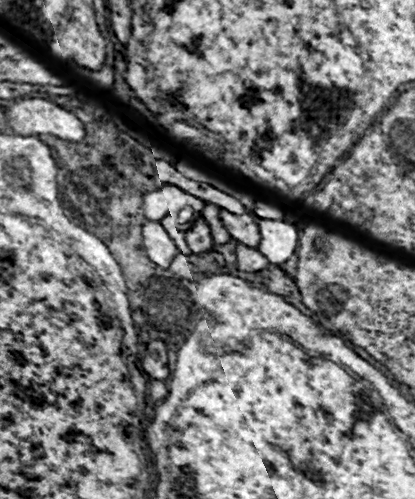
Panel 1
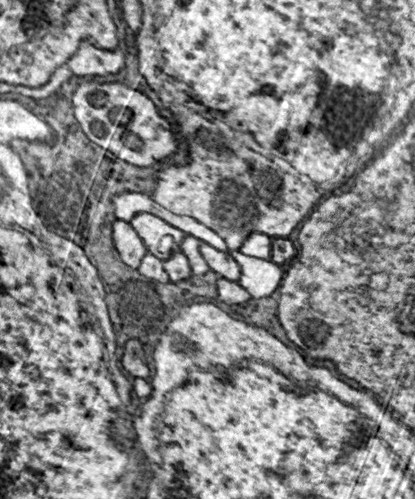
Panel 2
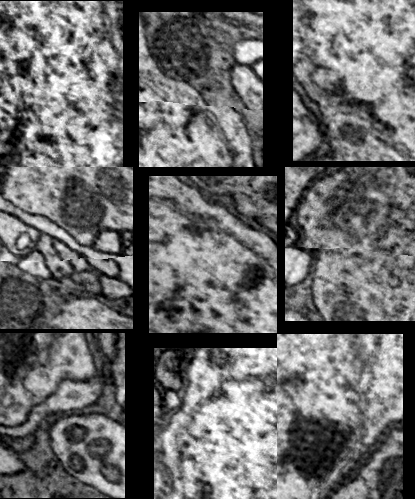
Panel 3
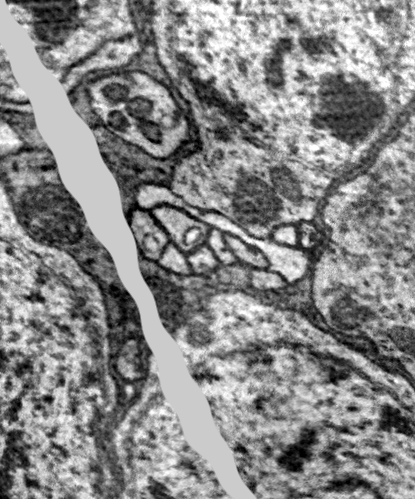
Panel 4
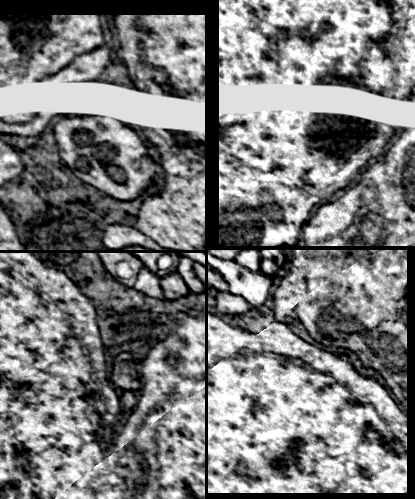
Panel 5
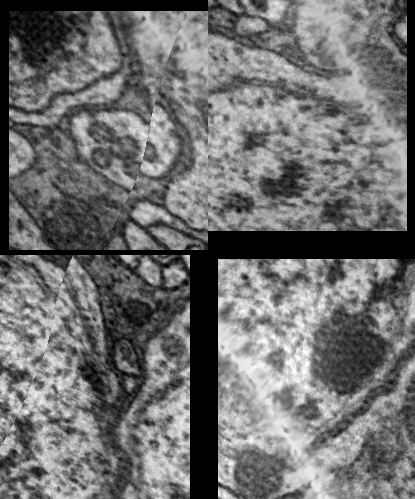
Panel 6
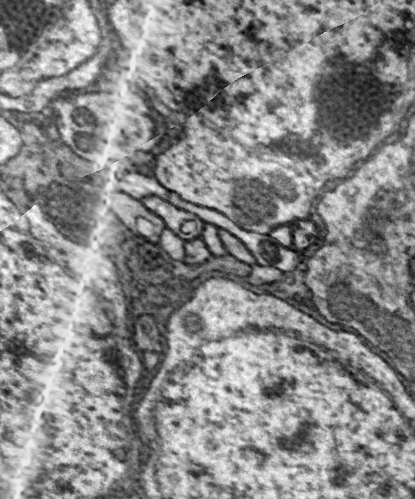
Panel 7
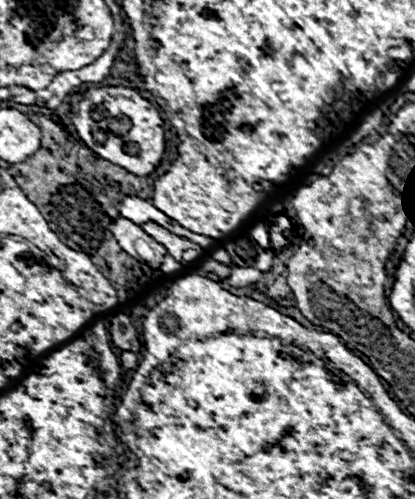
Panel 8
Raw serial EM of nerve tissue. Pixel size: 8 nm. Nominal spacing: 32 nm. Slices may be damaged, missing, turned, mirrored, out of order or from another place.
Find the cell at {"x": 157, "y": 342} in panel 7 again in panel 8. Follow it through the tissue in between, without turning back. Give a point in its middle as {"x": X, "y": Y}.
{"x": 123, "y": 335}

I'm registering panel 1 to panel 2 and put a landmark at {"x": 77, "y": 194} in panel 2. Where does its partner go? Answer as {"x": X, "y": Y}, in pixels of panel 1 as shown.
{"x": 103, "y": 188}

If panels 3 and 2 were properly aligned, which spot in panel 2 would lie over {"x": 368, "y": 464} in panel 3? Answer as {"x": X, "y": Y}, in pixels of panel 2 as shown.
{"x": 400, "y": 140}

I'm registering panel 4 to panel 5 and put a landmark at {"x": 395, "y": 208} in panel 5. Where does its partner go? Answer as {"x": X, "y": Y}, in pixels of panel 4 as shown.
{"x": 414, "y": 186}

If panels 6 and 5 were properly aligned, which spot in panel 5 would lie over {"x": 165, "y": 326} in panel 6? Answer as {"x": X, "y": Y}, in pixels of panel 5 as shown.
{"x": 164, "y": 335}

